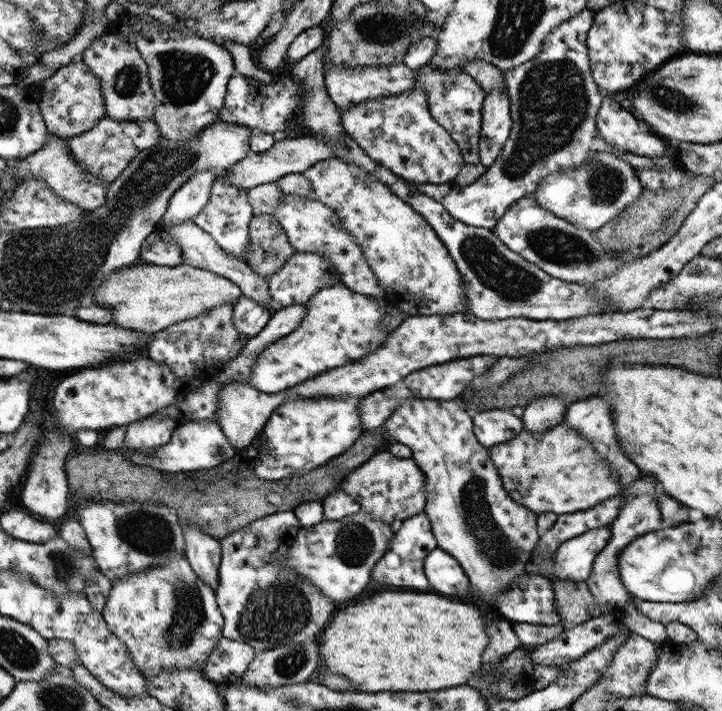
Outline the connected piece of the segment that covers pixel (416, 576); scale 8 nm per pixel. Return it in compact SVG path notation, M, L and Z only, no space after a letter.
M423 513L412 518L404 519L397 523L397 531L390 542L390 550L384 553L378 562L375 562L371 576L376 586L396 586L404 590L420 590L420 592L432 592L433 588L424 574L424 559L432 550L438 548L438 543L432 535L430 521Z

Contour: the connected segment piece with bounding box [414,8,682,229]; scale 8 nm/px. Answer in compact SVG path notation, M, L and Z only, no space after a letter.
M582 9L580 14L572 16L568 22L562 22L552 34L543 38L542 50L530 62L524 62L512 70L504 71L505 88L511 102L512 130L510 136L503 144L499 157L487 167L487 171L467 186L459 187L457 184L418 184L415 187L426 196L433 198L448 211L448 214L468 226L493 229L496 223L503 218L503 214L512 203L520 198L530 196L549 174L578 168L589 158L594 158L597 152L611 152L618 158L625 160L634 170L643 168L679 168L680 160L674 155L661 157L638 156L626 151L618 150L611 142L602 139L597 128L597 112L602 104L604 92L597 88L590 69L588 46L586 37L593 24L594 11Z

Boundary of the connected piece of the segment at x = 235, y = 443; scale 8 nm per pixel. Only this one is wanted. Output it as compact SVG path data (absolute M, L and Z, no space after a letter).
M239 382L225 384L219 392L219 409L216 411L215 420L228 437L231 446L241 451L252 444L273 410L284 402L285 390L280 393L268 394L256 390L249 384Z

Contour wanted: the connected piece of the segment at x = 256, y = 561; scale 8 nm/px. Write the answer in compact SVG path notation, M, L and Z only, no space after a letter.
M285 511L256 519L234 534L220 539L222 553L219 564L219 585L215 589L215 597L224 619L221 630L224 638L246 643L257 652L318 640L320 630L326 626L326 620L330 620L332 616L334 601L321 594L305 578L299 578L293 568L285 566L285 556L301 528L294 512Z

